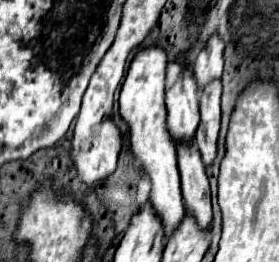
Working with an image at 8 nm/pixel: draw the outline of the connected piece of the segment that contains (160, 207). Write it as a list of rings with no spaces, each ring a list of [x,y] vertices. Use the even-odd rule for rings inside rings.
[[[148,47],[136,53],[128,73],[124,77],[118,105],[120,117],[128,125],[130,151],[140,161],[142,171],[150,177],[150,205],[160,217],[164,227],[164,239],[174,235],[174,229],[180,227],[186,209],[180,195],[180,175],[176,167],[176,149],[172,137],[166,129],[166,105],[164,105],[164,77],[166,77],[166,53],[162,47]]]

